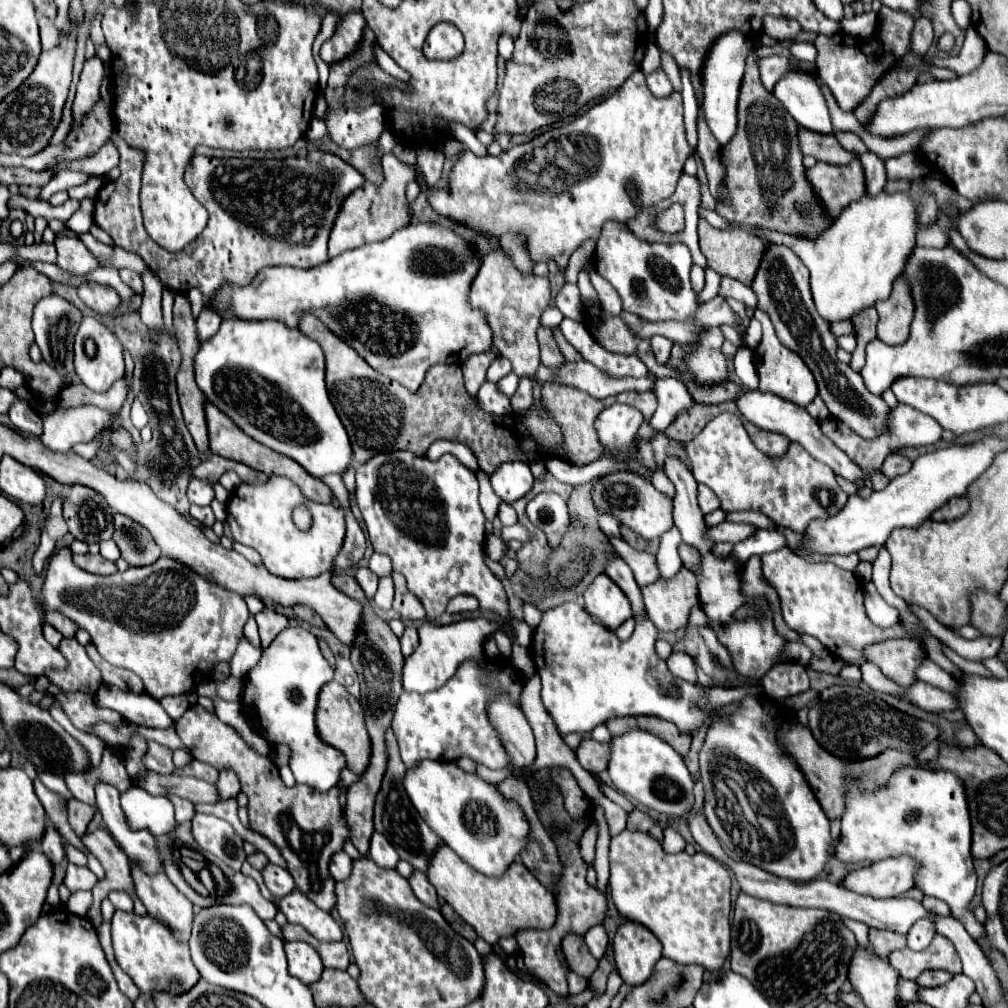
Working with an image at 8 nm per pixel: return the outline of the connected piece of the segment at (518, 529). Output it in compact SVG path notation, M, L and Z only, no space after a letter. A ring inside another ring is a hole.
M519 522L512 526L503 527L502 529L502 537L506 542L516 539L524 543L528 541L529 536L530 533L528 530Z

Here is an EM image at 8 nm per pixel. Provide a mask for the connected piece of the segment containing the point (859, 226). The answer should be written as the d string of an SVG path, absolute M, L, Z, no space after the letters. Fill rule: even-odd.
M882 190L882 194L874 198L864 194L858 202L852 202L816 242L768 230L756 232L774 244L784 244L794 250L806 264L810 270L812 296L822 318L828 322L848 320L860 310L874 306L876 300L890 296L894 280L904 272L906 258L910 258L910 250L916 246L918 202L910 192L890 194Z

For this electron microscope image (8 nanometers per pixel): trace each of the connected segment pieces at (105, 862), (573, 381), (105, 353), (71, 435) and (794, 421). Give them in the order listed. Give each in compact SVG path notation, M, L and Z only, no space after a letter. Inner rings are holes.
M102 828L92 832L92 834L88 834L88 832L82 834L80 840L100 860L102 868L106 870L106 878L92 888L94 904L88 910L86 918L90 918L90 922L94 922L96 928L102 924L102 916L98 916L100 902L112 890L126 890L134 902L133 912L136 912L136 914L148 914L146 908L142 906L142 902L138 900L134 892L134 884L132 884L132 876L130 876L130 860L124 854L124 850L118 846L118 842L106 830L102 830Z
M580 360L580 362L566 362L558 372L552 372L544 366L538 368L538 380L544 384L550 378L558 382L566 382L568 386L574 386L578 390L588 392L592 398L608 398L608 396L618 396L622 392L646 392L654 388L656 378L610 378L608 374L602 374L594 364Z
M84 316L74 338L74 366L84 386L94 392L106 392L116 380L124 376L124 346L104 324L100 324L96 318Z
M96 406L82 408L58 408L50 416L42 416L44 434L42 444L54 452L70 452L74 444L90 442L104 424L112 424L110 412Z
M750 390L750 392L744 392L738 400L736 400L740 412L746 416L746 420L750 420L752 424L756 424L758 428L762 430L768 430L768 432L776 432L776 434L782 434L786 438L790 438L792 442L798 442L806 448L806 452L810 452L812 458L816 458L818 462L824 462L826 466L830 466L834 470L834 474L850 480L850 482L856 482L862 478L860 474L860 468L840 450L836 448L820 430L820 424L806 412L806 408L798 406L798 404L792 404L784 398L778 398L774 394L764 394L764 392L758 392L758 390Z

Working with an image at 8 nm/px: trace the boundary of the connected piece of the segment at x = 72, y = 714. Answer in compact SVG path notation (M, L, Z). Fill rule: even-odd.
M60 692L56 696L44 696L40 700L40 706L44 710L50 710L52 704L58 702L60 708L66 712L68 720L74 724L74 728L90 734L92 726L96 722L110 722L112 726L120 726L122 724L122 716L114 710L108 708L100 708L94 704L94 698L86 696L86 694L70 694L70 692Z

